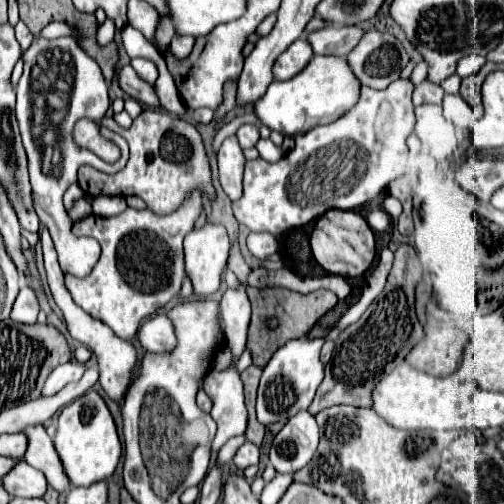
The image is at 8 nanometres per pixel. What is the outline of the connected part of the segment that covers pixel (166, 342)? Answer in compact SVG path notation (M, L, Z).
M159 313L141 325L139 343L145 351L167 351L175 347L171 321L167 321L165 313Z

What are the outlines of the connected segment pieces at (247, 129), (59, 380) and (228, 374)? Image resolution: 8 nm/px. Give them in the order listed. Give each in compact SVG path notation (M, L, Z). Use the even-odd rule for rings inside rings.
M241 125L235 135L237 135L237 141L243 149L245 147L255 147L255 143L259 141L259 129L255 125Z
M63 363L59 365L45 381L43 389L41 389L41 397L49 397L49 395L55 395L59 393L67 383L73 383L77 381L83 373L85 373L85 365L79 365L79 363Z
M227 369L217 371L215 375L207 375L203 389L213 399L211 417L217 423L217 433L211 449L213 453L217 453L227 439L235 435L245 435L247 409L243 401L243 383L235 369Z

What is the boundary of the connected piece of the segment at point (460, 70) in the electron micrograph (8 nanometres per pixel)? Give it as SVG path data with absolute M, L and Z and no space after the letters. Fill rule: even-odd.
M467 55L467 57L463 57L457 63L457 71L455 73L459 77L469 77L469 75L477 73L483 67L483 63L485 63L485 57L481 57L481 55Z

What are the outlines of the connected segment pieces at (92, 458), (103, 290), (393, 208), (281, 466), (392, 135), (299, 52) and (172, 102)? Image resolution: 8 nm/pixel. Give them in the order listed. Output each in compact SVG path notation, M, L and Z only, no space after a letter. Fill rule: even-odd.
M95 391L81 395L79 399L71 401L71 405L65 405L61 409L53 443L63 471L73 487L87 487L111 477L121 459L121 441L115 431L113 417L101 395L97 395Z
M193 189L187 199L169 215L125 209L115 217L89 215L73 223L75 235L95 237L103 249L101 259L87 277L65 277L65 287L75 305L111 327L117 337L133 341L141 321L155 315L173 297L177 297L185 277L183 237L193 231L193 223L201 213L201 205L201 193Z
M385 197L383 201L383 211L395 221L401 215L401 203L395 197Z
M299 411L275 435L269 461L277 473L295 473L307 465L319 443L319 427L309 411Z
M397 79L387 89L373 89L361 85L359 101L351 107L351 111L347 111L333 123L317 125L307 133L297 135L295 147L287 151L277 163L269 163L263 159L247 161L243 171L243 197L239 201L233 201L235 219L247 225L251 231L281 235L287 229L311 223L329 209L355 209L375 199L387 187L389 181L405 173L407 165L405 141L415 127L411 93L413 85L407 79Z
M305 37L293 41L273 63L275 79L295 77L299 71L303 71L303 67L307 65L307 61L311 57L313 57L313 53L311 53L311 47L307 45Z
M161 63L157 65L159 69L159 79L155 81L155 93L159 95L159 103L161 103L161 109L173 113L173 115L179 115L179 117L185 117L187 115L187 109L183 107L181 103L181 97L175 89L175 83L173 83L173 77L167 69L167 63Z

